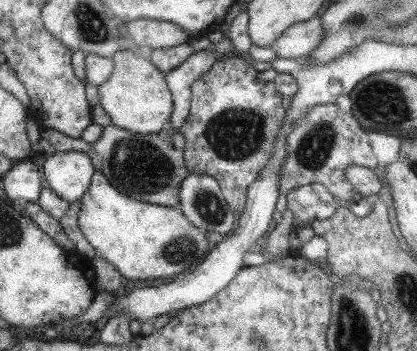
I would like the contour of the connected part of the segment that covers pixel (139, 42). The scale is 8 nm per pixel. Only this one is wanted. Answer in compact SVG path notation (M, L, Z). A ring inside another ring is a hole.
M138 19L125 23L136 46L165 49L186 43L187 34L178 25L166 21Z

